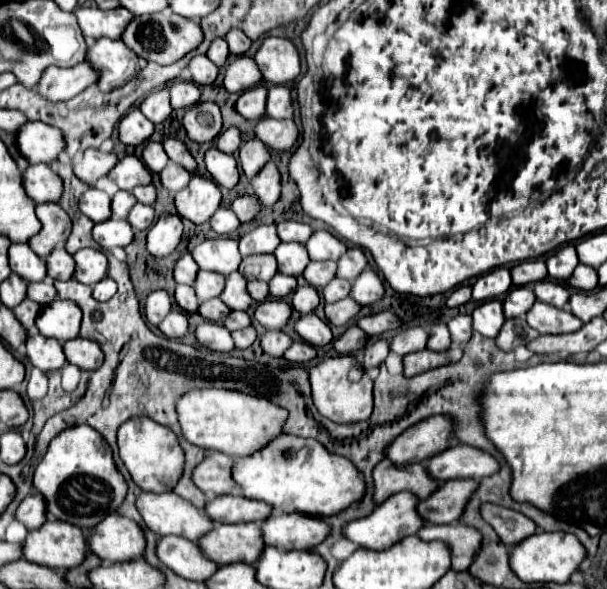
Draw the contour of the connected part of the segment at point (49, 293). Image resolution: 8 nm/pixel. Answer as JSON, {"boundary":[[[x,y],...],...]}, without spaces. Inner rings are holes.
{"boundary":[[[40,281],[40,283],[28,283],[28,299],[34,299],[40,305],[52,303],[56,295],[56,289],[52,281]]]}

